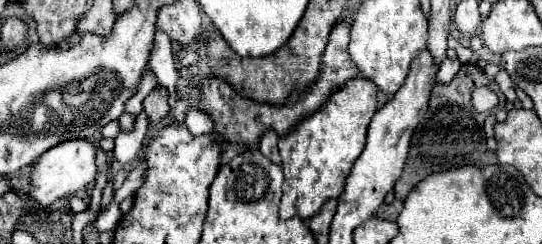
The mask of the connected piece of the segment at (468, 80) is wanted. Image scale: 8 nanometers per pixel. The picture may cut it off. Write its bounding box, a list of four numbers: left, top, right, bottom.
[393,65,499,201]

